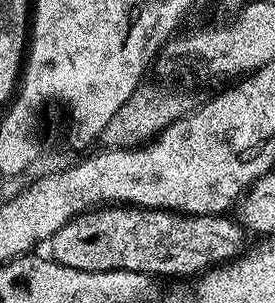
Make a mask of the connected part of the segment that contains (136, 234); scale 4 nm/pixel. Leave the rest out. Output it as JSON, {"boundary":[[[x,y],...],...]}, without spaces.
{"boundary":[[[103,206],[73,216],[48,241],[49,255],[64,266],[89,272],[132,270],[162,276],[194,276],[238,259],[247,251],[248,233],[229,215],[183,216],[165,208]]]}

